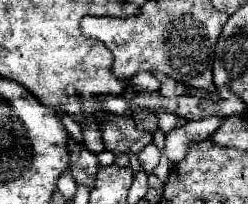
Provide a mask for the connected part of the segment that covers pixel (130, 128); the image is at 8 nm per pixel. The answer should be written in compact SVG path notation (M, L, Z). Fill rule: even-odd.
M113 115L109 121L105 121L103 129L103 141L105 149L119 155L119 153L139 153L147 143L139 143L141 139L151 141L149 131L137 129L133 117L121 117Z

